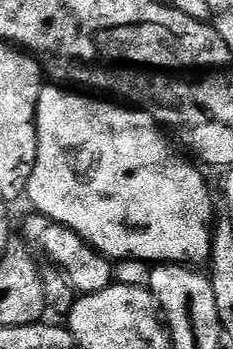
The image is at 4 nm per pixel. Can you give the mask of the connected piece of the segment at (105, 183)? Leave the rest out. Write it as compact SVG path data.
M66 86L54 87L58 88L43 87L38 99L38 157L36 166L32 170L32 178L26 187L26 196L34 203L33 211L76 230L76 234L80 234L80 238L84 238L84 242L88 242L94 249L101 252L102 255L110 257L114 262L145 260L163 264L205 265L209 261L210 247L214 241L216 223L214 200L210 197L210 188L206 185L205 178L188 161L181 160L174 153L174 148L170 145L171 137L167 135L162 125L157 120L153 120L148 113L135 110L133 107L123 106L121 103L111 102L109 99L99 98L97 95L87 94L82 90L71 90Z

